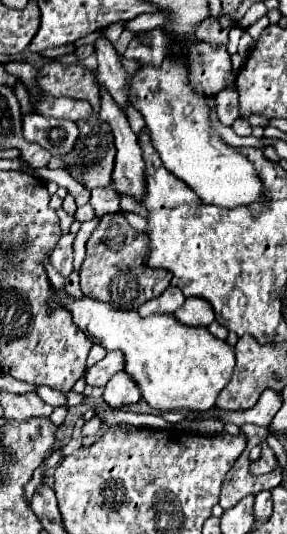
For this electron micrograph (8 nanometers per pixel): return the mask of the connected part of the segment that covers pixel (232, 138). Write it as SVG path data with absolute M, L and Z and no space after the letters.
M214 97L208 98L208 103L210 105L210 123L212 129L218 133L223 140L232 147L248 146L248 147L257 147L263 150L265 145L263 142L256 137L240 137L238 136L232 128L224 126L217 118L216 112L216 102Z

